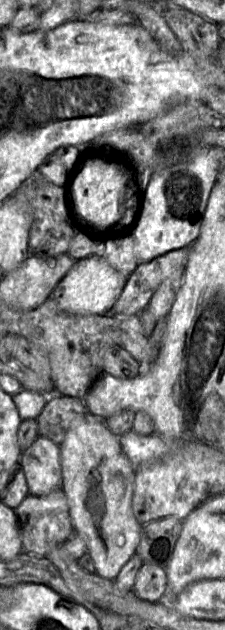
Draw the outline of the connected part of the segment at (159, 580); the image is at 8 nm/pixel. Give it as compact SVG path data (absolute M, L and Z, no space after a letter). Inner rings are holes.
M143 563L137 573L133 591L137 597L157 602L167 597L166 570L158 565Z

